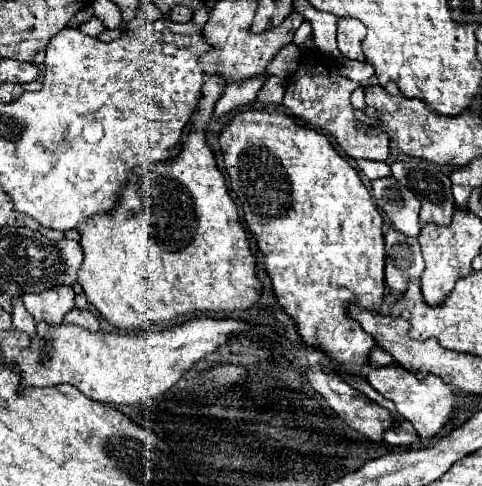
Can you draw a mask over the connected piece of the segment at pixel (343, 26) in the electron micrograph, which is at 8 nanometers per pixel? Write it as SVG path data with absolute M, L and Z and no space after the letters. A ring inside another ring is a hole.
M338 18L338 48L342 56L350 60L364 60L362 54L362 40L366 36L366 28L362 24L356 24L354 18Z

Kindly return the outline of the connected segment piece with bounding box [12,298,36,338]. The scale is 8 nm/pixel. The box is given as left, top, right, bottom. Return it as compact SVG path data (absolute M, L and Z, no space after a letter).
M16 298L16 300L14 300L12 322L14 322L16 330L26 332L30 338L36 336L36 320L26 312L26 308L24 308L24 304L22 304L22 298Z

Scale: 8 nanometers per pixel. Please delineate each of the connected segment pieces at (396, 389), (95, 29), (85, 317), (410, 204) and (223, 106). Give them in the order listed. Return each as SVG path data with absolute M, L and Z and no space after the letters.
M390 364L384 368L368 368L366 380L376 388L384 398L392 400L396 404L396 410L400 416L404 416L412 426L416 428L422 442L430 442L438 430L442 430L450 420L456 418L456 392L452 386L444 384L442 378L430 376L426 380L418 380L414 374L404 370L398 364Z
M90 18L88 22L84 22L84 24L80 26L80 30L82 30L84 34L88 34L88 36L98 36L100 32L106 30L106 26L104 26L104 22L98 20L98 18Z
M74 310L74 312L70 312L70 314L66 314L66 318L64 318L64 322L66 324L80 324L82 328L86 328L86 330L98 330L100 326L98 326L98 318L96 318L96 314L92 314L90 310Z
M380 178L372 182L374 198L378 208L390 218L392 226L400 230L406 236L418 236L422 226L420 226L420 202L414 198L406 186L402 186L396 178Z
M266 74L258 76L258 78L250 78L246 82L228 84L226 90L224 90L224 94L222 94L222 98L214 106L214 116L220 118L220 116L224 116L224 114L228 114L228 112L244 106L244 104L254 102L254 98L256 98L256 94L258 94L258 90L260 90L260 86L262 86L264 80L266 80Z

